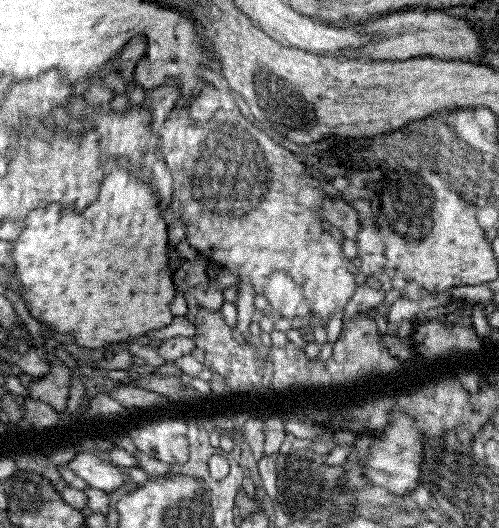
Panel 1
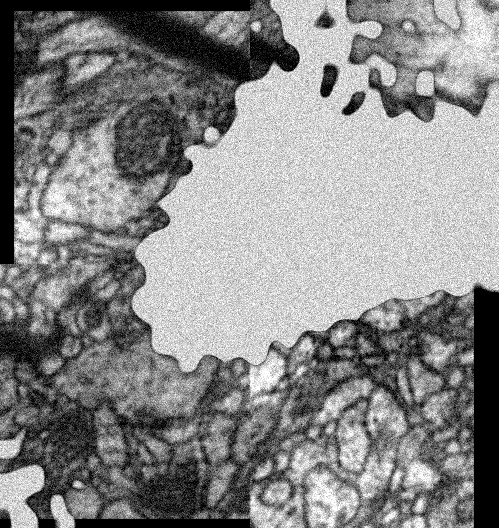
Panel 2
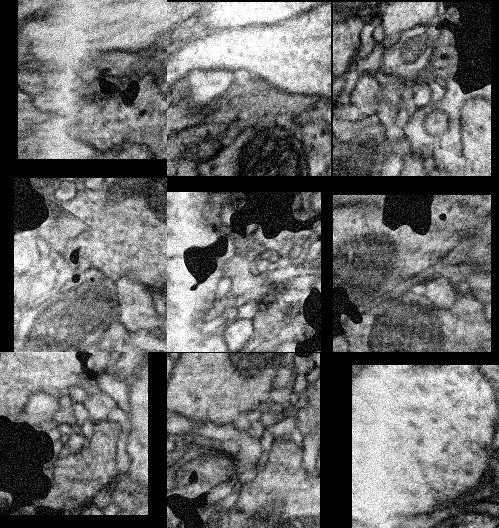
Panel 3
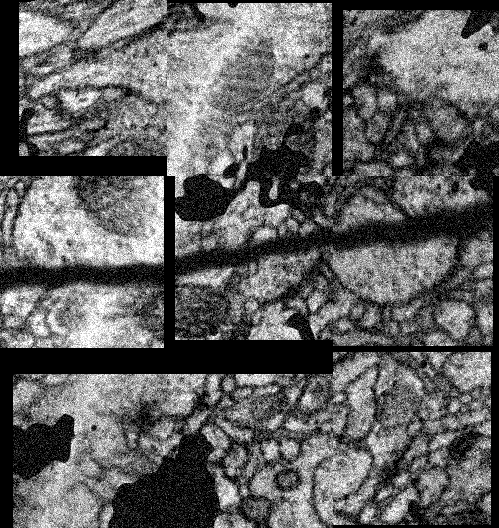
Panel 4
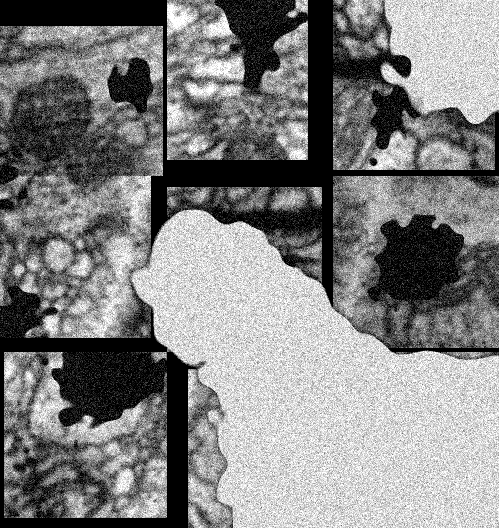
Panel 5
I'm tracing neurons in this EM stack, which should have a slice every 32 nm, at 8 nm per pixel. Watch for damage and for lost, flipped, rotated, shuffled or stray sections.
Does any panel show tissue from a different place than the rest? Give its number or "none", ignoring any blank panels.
none

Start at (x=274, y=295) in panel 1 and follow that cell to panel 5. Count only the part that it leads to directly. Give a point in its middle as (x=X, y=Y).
(x=58, y=255)

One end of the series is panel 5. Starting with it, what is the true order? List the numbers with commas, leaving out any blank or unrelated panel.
5, 4, 3, 2, 1

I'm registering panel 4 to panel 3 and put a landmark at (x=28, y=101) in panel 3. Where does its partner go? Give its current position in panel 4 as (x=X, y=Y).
(x=360, y=129)

